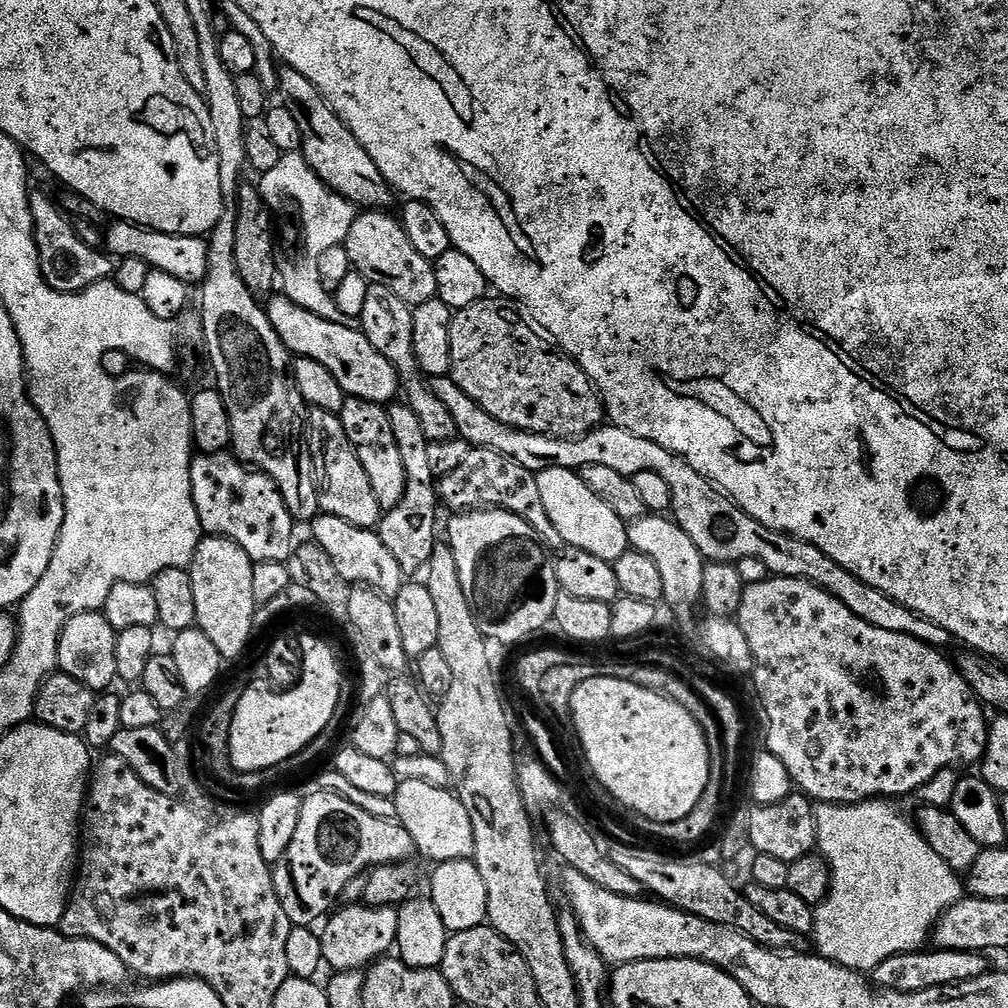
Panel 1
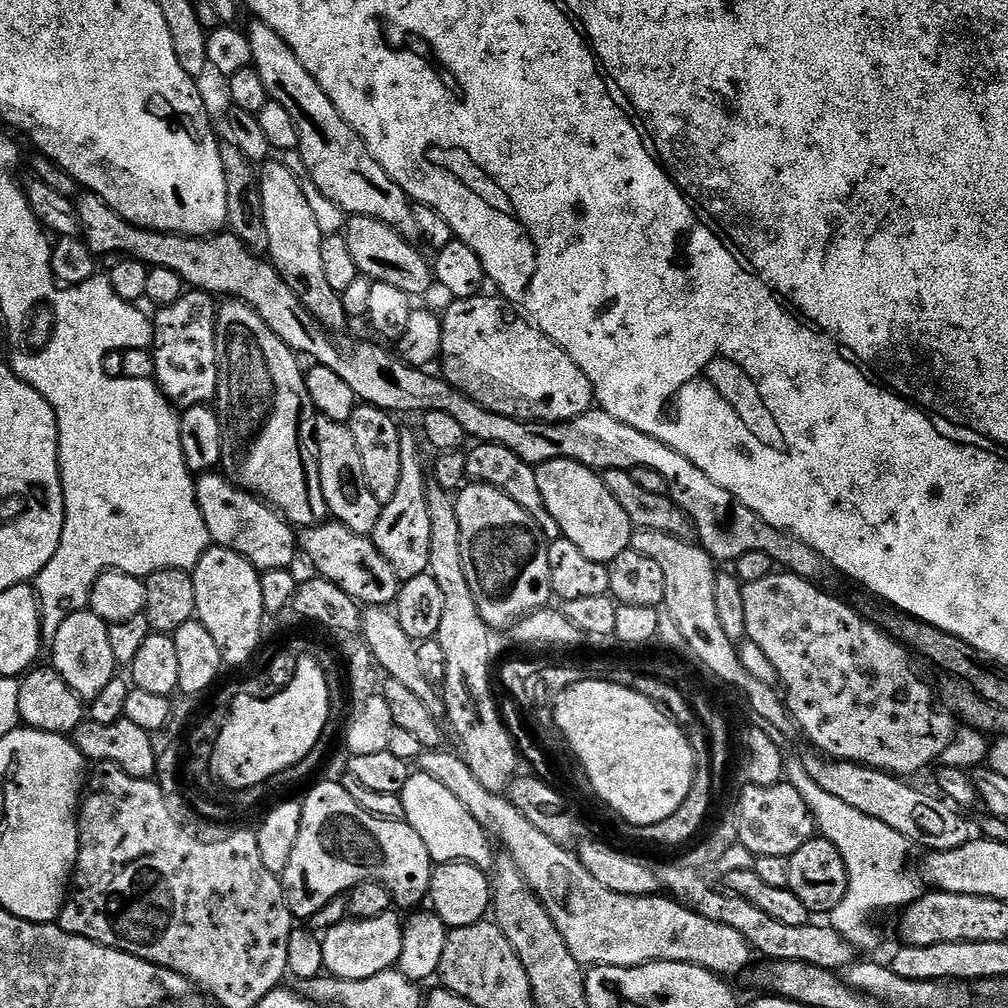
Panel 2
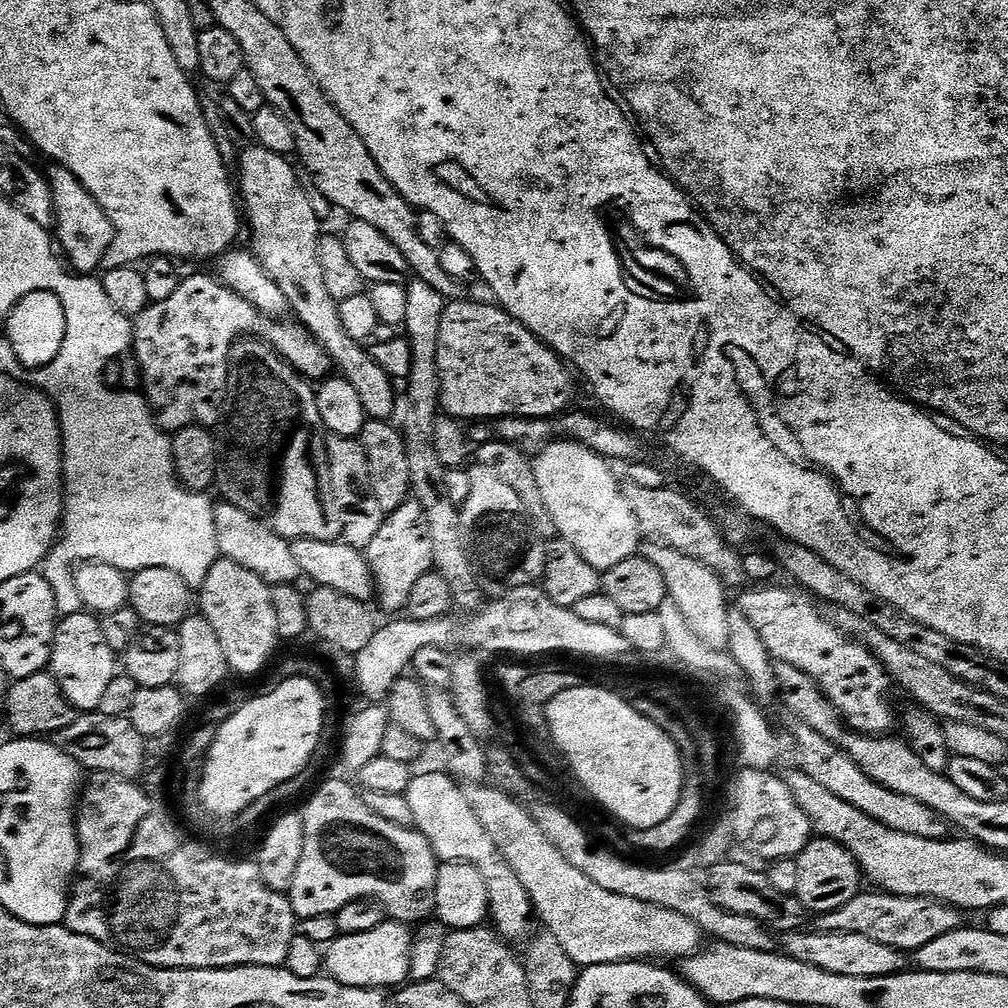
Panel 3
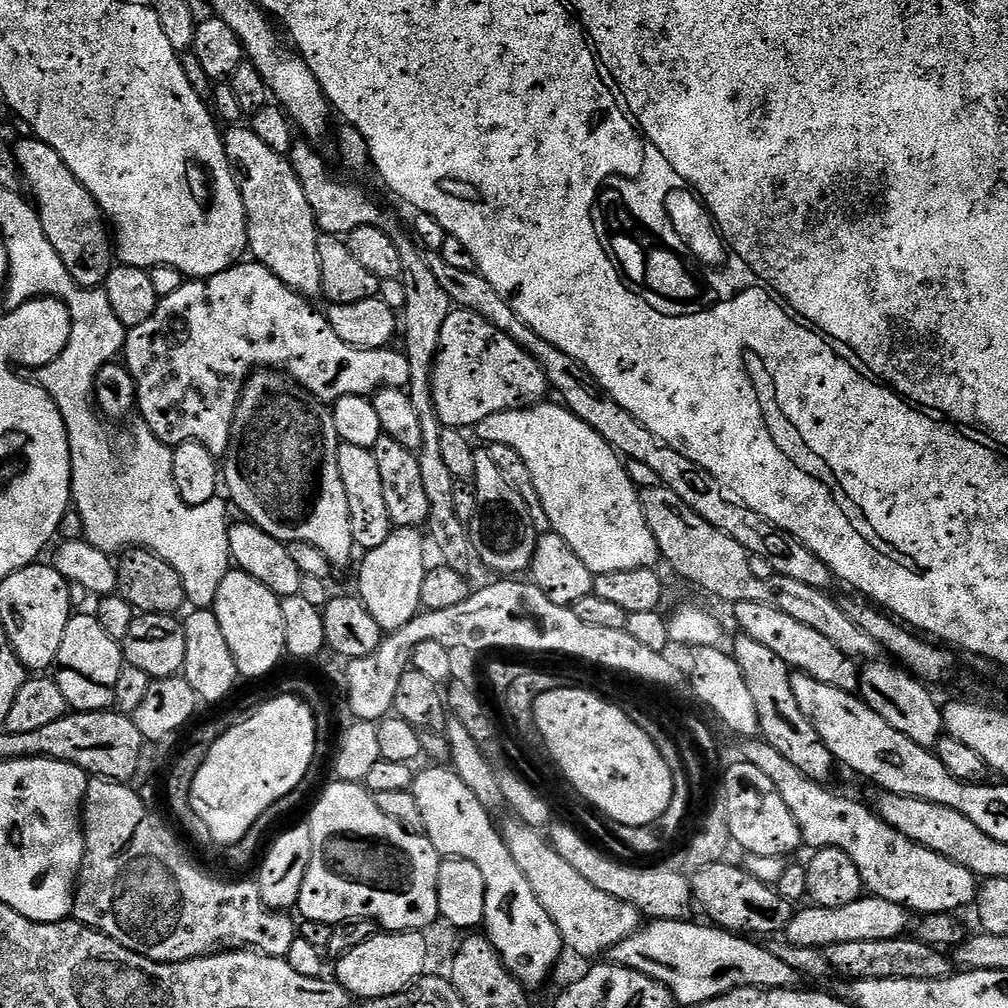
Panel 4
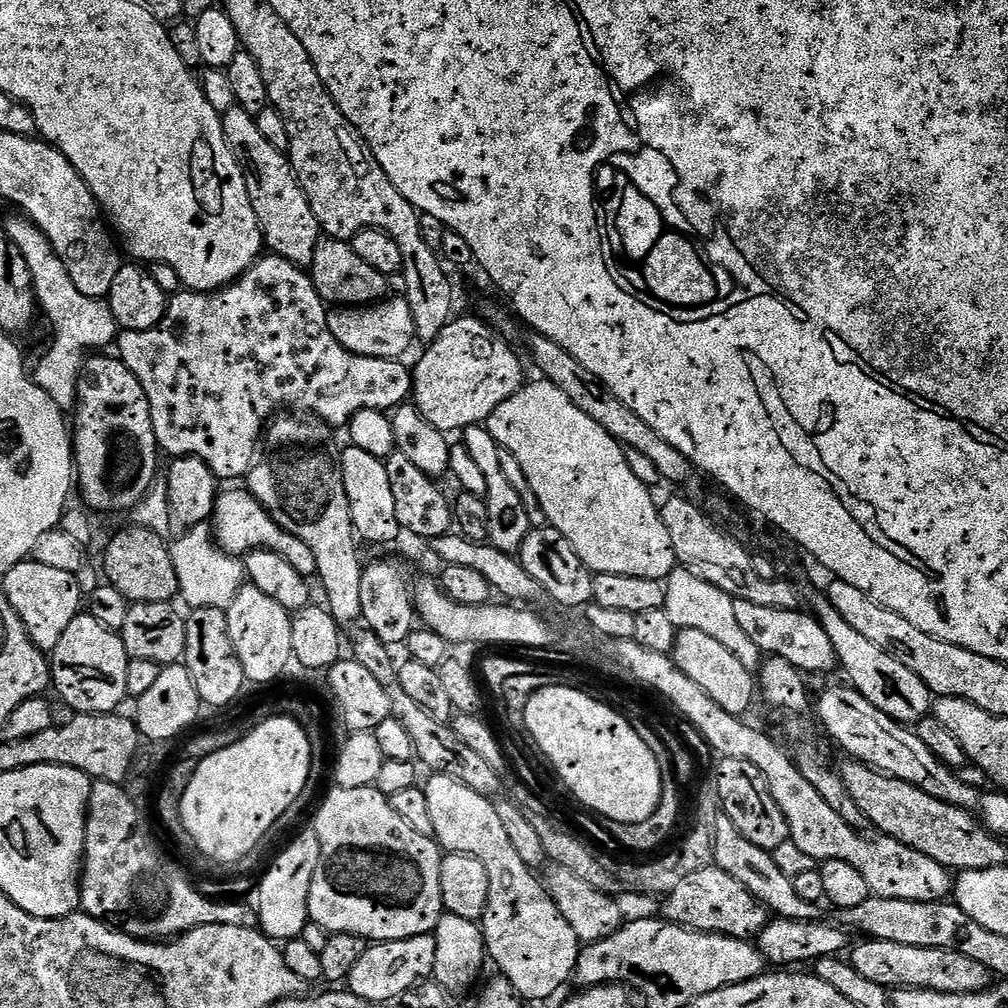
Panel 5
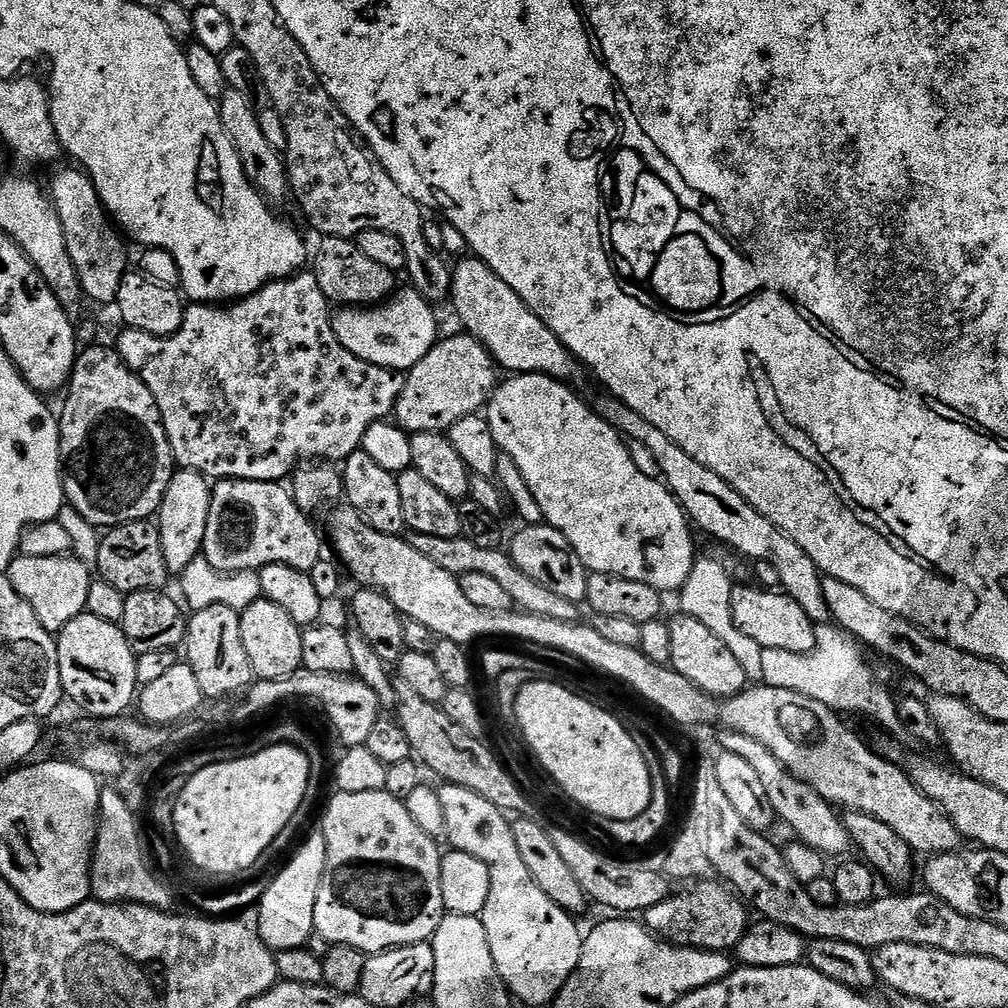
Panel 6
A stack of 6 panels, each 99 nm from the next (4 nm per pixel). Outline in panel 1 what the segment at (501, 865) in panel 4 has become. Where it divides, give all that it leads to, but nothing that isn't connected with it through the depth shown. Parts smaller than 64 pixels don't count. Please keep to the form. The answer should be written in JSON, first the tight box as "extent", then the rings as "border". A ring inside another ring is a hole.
{"extent":[394,780,474,862],"border":[[[401,780],[394,799],[396,820],[404,827],[406,834],[410,834],[417,853],[421,852],[431,862],[466,860],[471,857],[474,826],[470,826],[470,814],[455,791],[417,780]]]}

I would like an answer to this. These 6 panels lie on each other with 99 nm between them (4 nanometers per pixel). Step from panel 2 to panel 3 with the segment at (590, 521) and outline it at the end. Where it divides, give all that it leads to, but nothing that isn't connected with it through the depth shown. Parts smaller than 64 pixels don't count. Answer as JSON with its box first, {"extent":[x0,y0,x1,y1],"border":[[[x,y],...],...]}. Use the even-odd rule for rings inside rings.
{"extent":[532,438,642,570],"border":[[[567,438],[552,441],[535,453],[532,460],[542,502],[546,502],[550,518],[554,518],[559,539],[570,542],[590,566],[601,570],[637,555],[642,548],[638,518],[634,518],[634,510],[630,510],[630,502],[612,468],[613,465],[594,450]]]}

